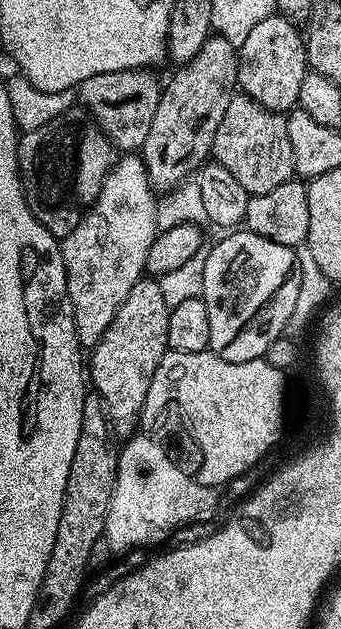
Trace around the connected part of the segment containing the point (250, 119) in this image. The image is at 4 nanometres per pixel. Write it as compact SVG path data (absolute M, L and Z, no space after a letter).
M236 94L232 102L228 102L228 111L220 126L216 126L212 160L224 166L224 170L228 170L251 196L268 194L268 190L284 186L284 182L295 179L286 116L260 106L252 98Z

